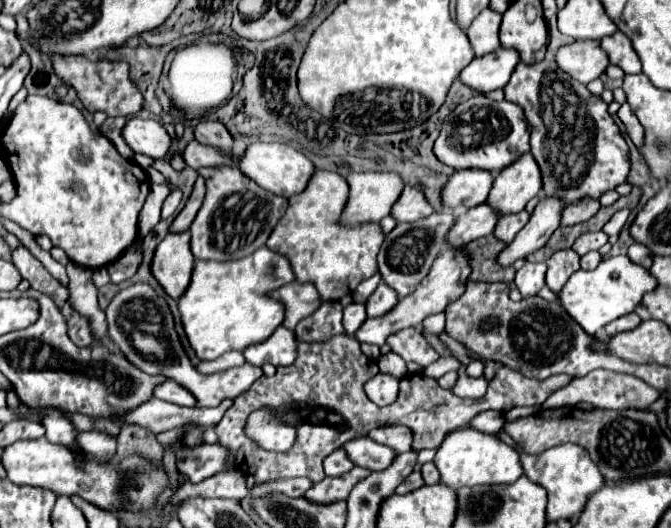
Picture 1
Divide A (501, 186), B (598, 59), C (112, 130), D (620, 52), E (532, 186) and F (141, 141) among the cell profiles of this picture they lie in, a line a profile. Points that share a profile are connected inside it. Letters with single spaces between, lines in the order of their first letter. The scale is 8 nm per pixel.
A E
B
C
D
F

